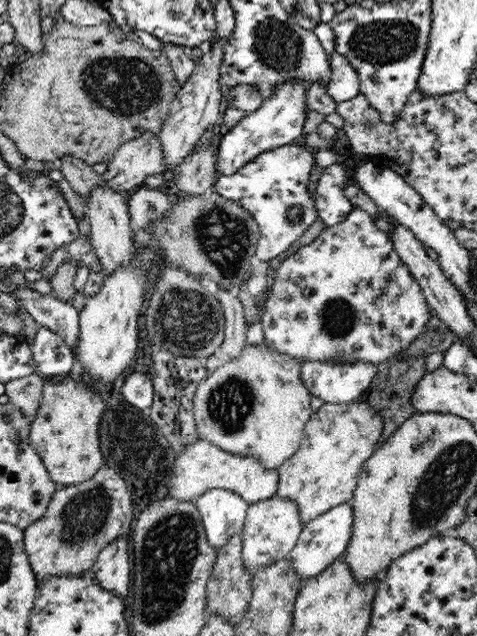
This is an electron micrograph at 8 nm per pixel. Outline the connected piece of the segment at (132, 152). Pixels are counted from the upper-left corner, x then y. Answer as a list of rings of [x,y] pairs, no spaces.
[[[145,130],[116,150],[101,176],[108,187],[126,195],[144,186],[149,175],[162,174],[166,169],[160,135],[154,130]]]

